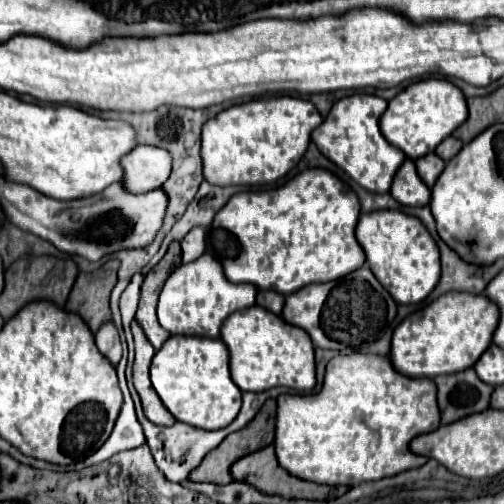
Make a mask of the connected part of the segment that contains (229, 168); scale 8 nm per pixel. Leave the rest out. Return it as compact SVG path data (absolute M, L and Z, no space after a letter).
M298 97L254 99L220 111L202 129L204 177L212 185L264 185L284 177L306 153L310 133L322 123L318 109Z

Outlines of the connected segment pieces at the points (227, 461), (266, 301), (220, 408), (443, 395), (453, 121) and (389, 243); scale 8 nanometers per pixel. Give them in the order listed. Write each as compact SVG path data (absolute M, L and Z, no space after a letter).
M272 399L272 401L266 401L266 403L262 405L262 409L260 409L258 415L254 417L254 421L250 421L250 425L246 425L244 429L240 429L240 431L236 431L236 433L230 433L230 437L226 437L226 439L222 441L222 445L218 445L218 449L212 449L212 451L204 457L202 465L198 465L198 469L194 469L194 471L190 473L190 481L198 481L198 483L206 481L206 483L228 485L228 483L232 481L232 477L230 477L230 465L232 465L234 461L238 461L238 459L244 457L244 455L250 455L250 453L254 453L254 451L258 451L258 449L264 449L266 445L272 445L272 441L274 441L274 417L276 417L276 401Z
M258 291L258 299L256 299L256 305L280 315L282 311L282 305L284 305L284 297L282 295L276 295L274 291Z
M172 335L154 355L150 377L158 397L176 421L216 431L230 425L240 411L242 391L230 379L228 349L222 339Z
M472 367L454 375L434 377L434 383L438 387L438 407L442 425L450 425L462 417L488 409L492 387L482 383Z
M426 79L412 83L388 103L388 109L380 117L380 129L390 145L402 149L408 159L418 159L434 151L436 145L466 121L466 117L466 99L454 83L446 79Z
M372 211L360 215L356 225L356 239L366 253L366 261L372 273L386 285L386 291L398 303L424 301L440 279L440 253L420 219L404 215L400 211Z

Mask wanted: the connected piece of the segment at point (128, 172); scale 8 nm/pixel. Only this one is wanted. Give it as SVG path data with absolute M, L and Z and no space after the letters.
M138 145L124 159L124 187L132 193L158 189L172 173L172 157L166 149Z

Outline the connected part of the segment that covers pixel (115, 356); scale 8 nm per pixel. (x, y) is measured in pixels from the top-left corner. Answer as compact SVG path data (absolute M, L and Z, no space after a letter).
M114 323L102 325L102 329L96 333L96 345L98 345L98 351L112 365L118 365L118 361L122 357L122 347L120 347L120 339L118 339L118 331L116 331Z

